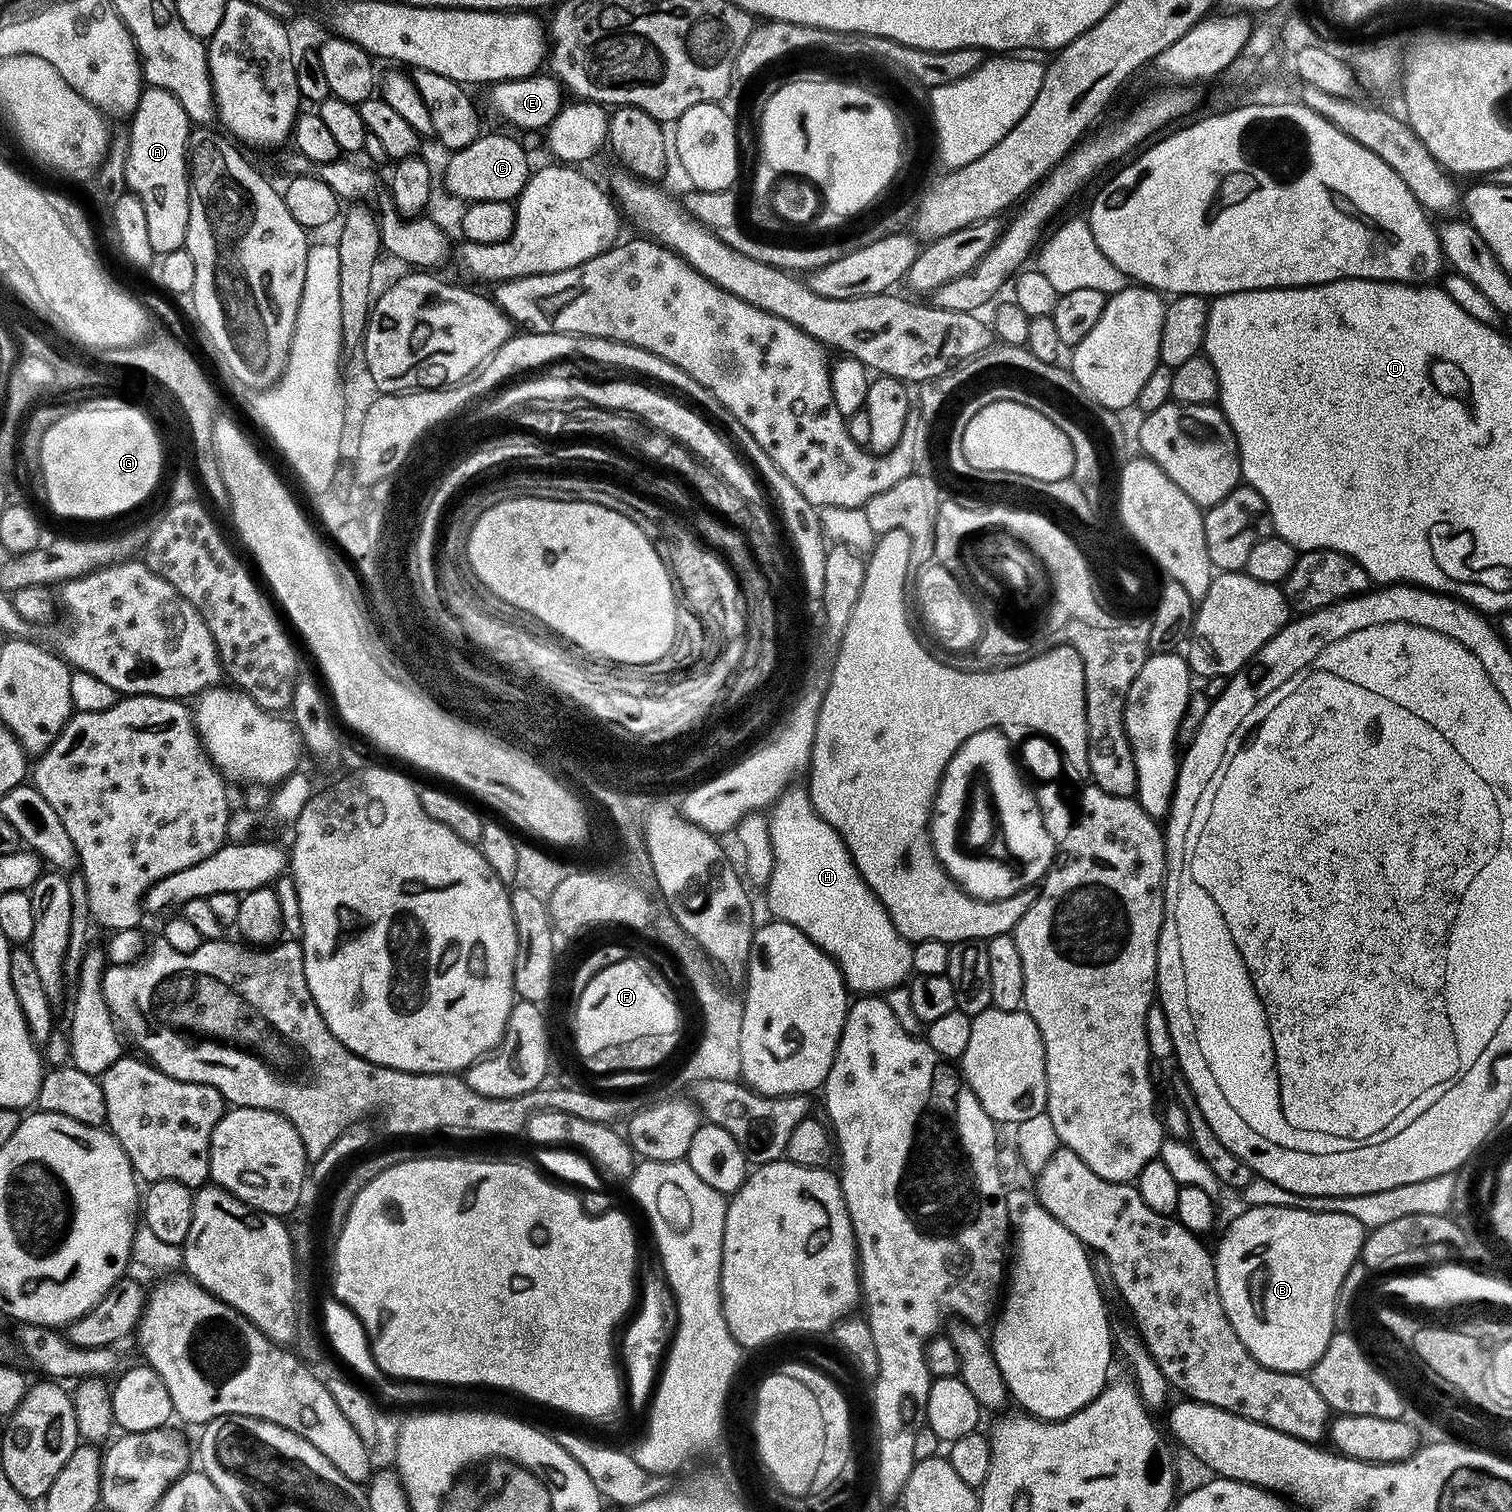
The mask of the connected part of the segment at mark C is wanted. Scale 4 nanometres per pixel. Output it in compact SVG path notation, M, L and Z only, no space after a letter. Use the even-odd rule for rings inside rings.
M492 132L489 136L480 134L468 145L457 148L452 152L449 165L443 170L442 184L445 189L465 202L478 200L506 200L515 201L520 191L528 184L530 167L528 168L528 156L524 148L512 136L503 136L500 132Z

